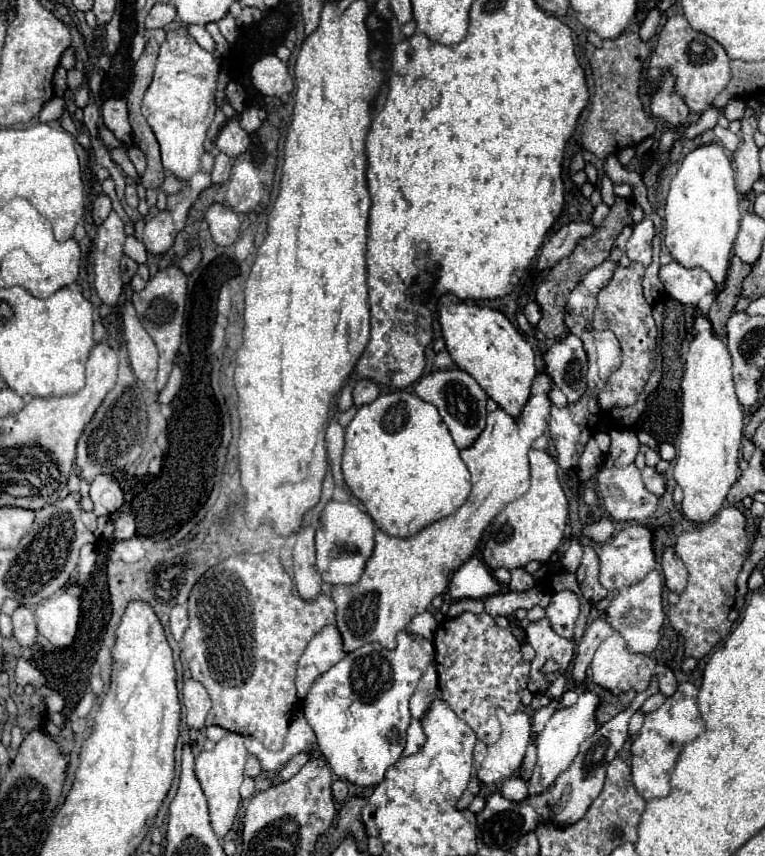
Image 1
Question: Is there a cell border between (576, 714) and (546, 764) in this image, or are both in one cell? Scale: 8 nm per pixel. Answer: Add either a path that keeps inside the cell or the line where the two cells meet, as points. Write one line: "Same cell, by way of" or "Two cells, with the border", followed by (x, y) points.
Same cell, by way of (556, 738)

